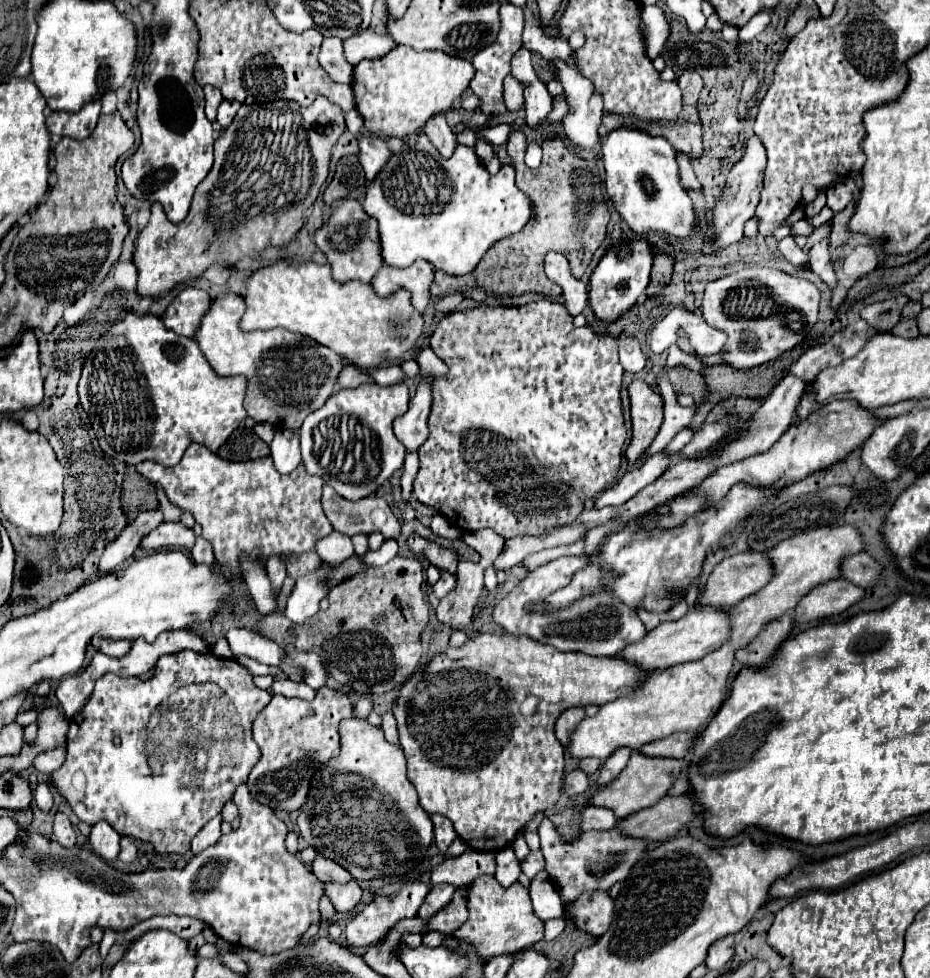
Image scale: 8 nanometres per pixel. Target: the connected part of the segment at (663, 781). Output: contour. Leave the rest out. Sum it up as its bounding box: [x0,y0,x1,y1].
[591,752,689,818]

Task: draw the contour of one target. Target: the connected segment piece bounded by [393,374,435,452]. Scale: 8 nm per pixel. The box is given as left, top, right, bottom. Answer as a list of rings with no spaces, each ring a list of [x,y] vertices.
[[[425,374],[423,380],[419,382],[417,394],[409,402],[409,410],[395,420],[395,436],[405,444],[409,452],[419,450],[419,446],[427,440],[429,430],[427,430],[427,418],[431,410],[431,386],[433,386],[435,376]]]

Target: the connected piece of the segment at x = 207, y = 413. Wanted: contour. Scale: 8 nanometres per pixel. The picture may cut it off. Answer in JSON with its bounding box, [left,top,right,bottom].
[79,314,247,466]

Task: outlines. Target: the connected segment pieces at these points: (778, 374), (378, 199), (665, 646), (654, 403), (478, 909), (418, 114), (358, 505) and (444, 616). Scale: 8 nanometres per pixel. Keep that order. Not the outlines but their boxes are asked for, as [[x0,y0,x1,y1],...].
[[691,344,811,428],[363,134,531,276],[619,606,731,670],[625,380,663,466],[453,874,545,960],[353,46,473,136],[321,486,401,538],[435,562,485,628]]

